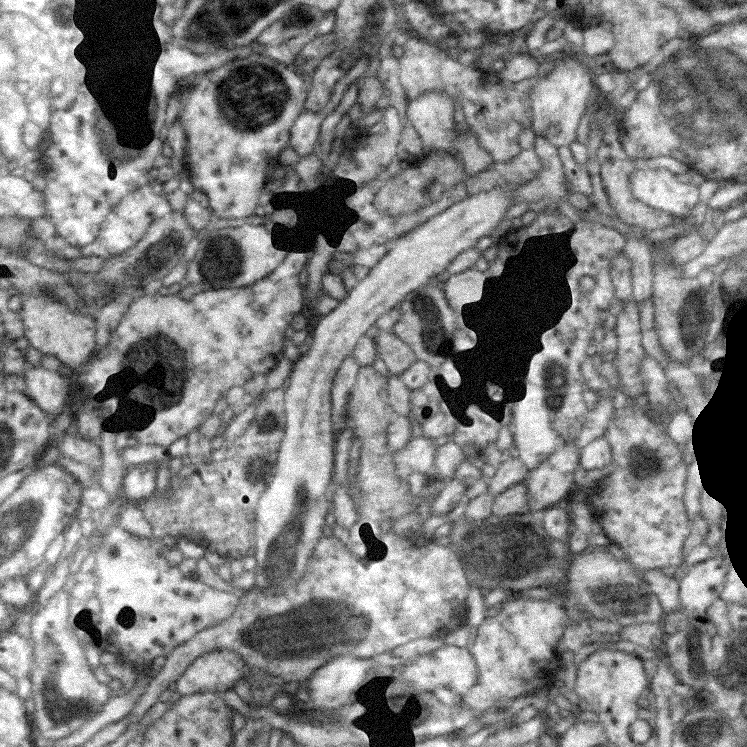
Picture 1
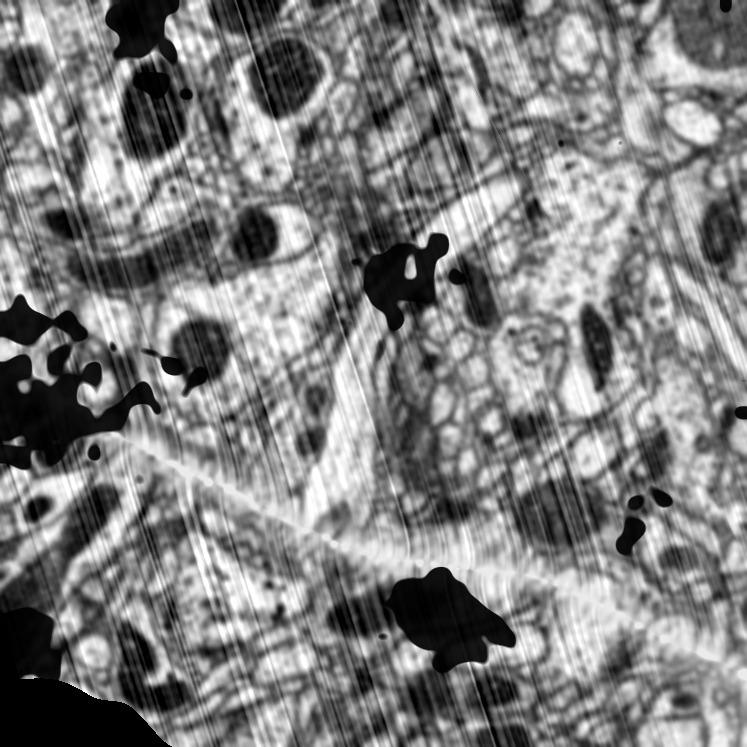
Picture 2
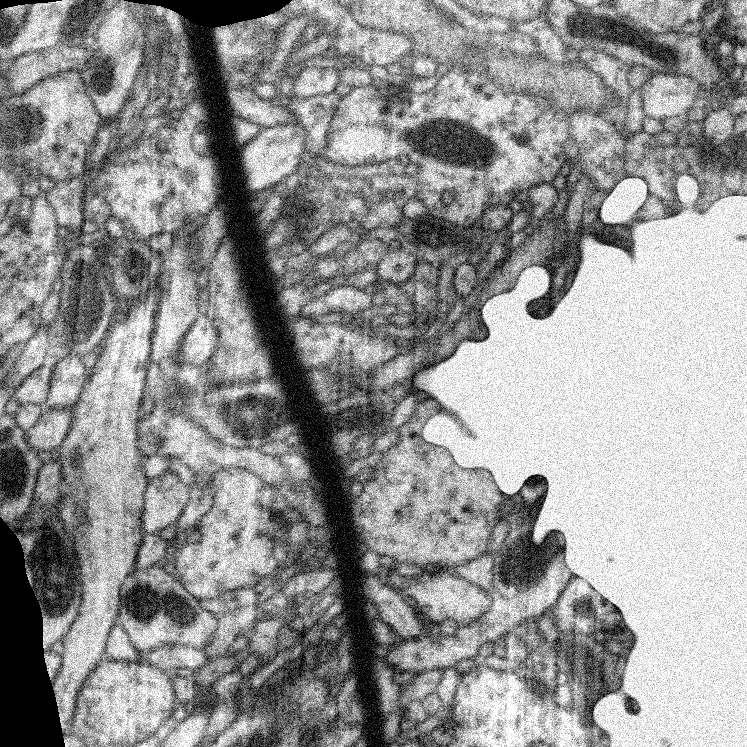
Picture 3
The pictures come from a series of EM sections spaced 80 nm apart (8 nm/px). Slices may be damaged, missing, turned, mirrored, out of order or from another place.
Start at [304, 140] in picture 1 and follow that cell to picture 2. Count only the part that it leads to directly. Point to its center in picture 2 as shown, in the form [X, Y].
[342, 101]

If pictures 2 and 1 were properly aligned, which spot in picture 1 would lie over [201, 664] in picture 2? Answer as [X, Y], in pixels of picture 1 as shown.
[125, 676]

